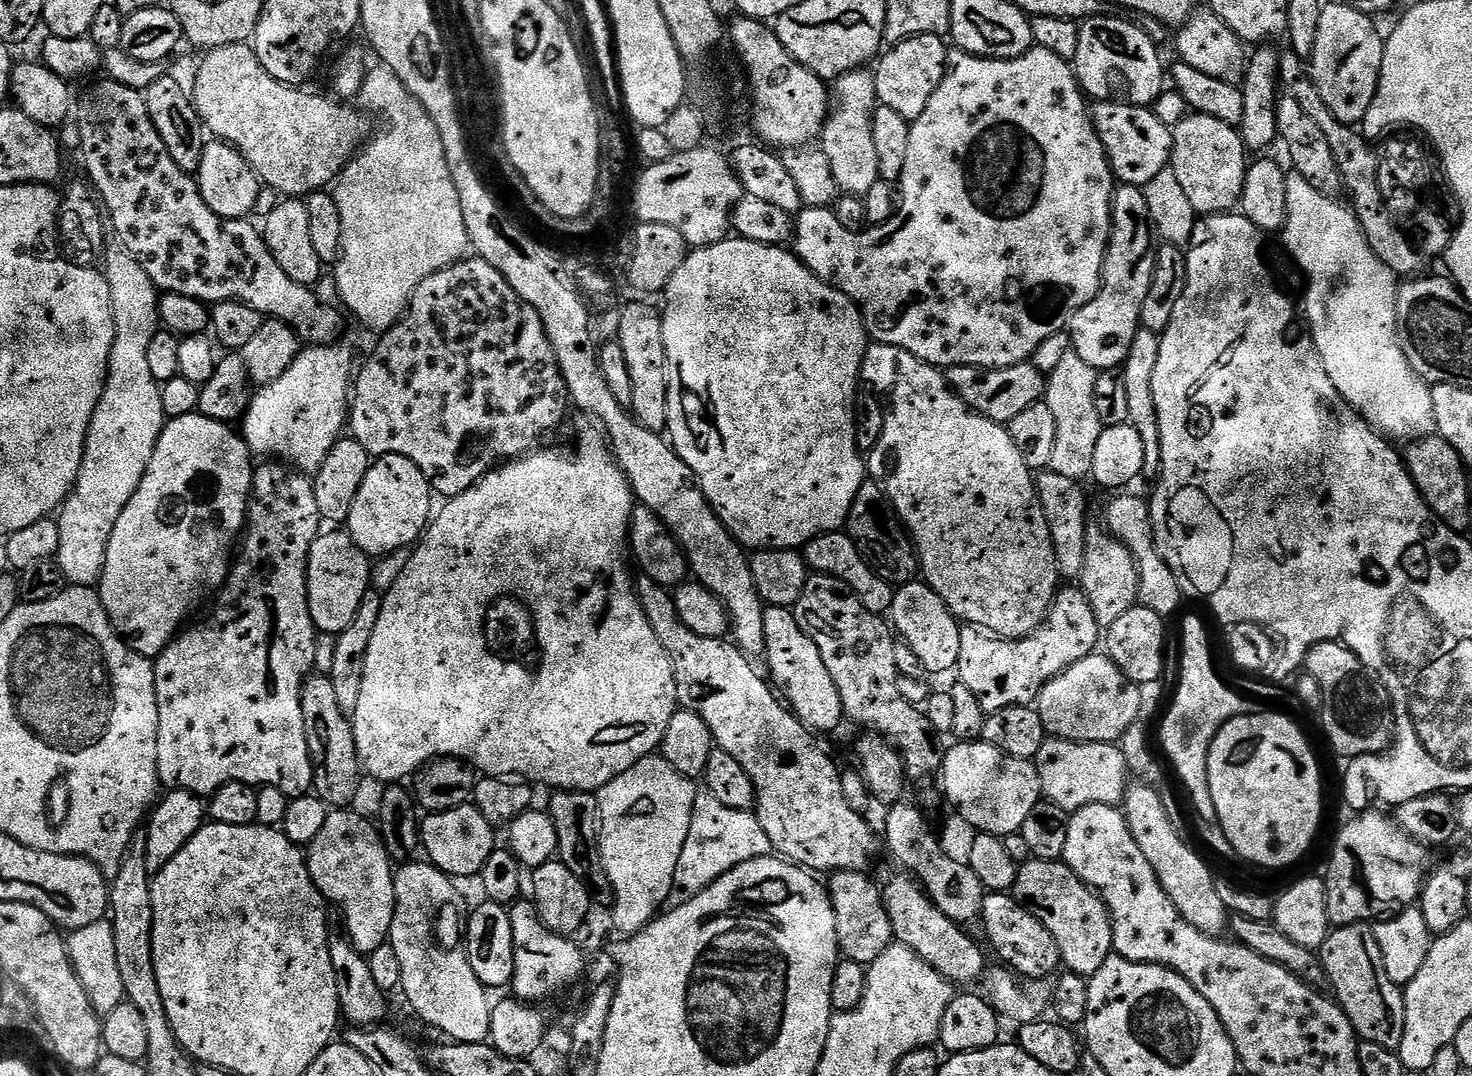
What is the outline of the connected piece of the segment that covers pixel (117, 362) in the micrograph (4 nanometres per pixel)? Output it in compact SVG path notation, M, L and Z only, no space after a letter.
M109 239L102 255L102 271L110 286L110 306L114 310L114 346L110 350L102 398L86 434L82 464L72 492L58 509L56 520L58 550L54 559L65 581L78 588L99 585L110 534L122 510L126 510L126 502L130 502L134 490L138 490L166 423L160 393L162 384L150 374L147 356L150 341L162 328L161 293L150 274L138 266L119 240Z

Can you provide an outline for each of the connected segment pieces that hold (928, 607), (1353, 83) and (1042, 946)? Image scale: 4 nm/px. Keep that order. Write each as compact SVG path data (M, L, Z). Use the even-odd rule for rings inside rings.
M909 582L899 585L892 598L890 624L895 635L918 654L918 662L928 674L934 672L952 672L958 662L960 649L961 621L952 615L952 611L942 602L942 598L927 582Z
M1342 2L1325 3L1322 22L1318 22L1318 38L1310 57L1312 84L1322 94L1322 102L1330 106L1330 114L1338 122L1359 125L1374 102L1382 74L1385 37L1380 36L1371 15L1359 12Z
M988 892L979 910L978 920L984 923L989 942L1005 960L1001 961L1021 977L1030 976L1036 980L1052 971L1055 973L1061 967L1060 951L1058 942L1054 942L1054 934L1050 934L1050 930L1046 930L1046 926L1042 926L1042 922L1038 922L1038 918L1034 918L1034 914L1030 914L1030 910L1022 907L1016 897L1008 892Z

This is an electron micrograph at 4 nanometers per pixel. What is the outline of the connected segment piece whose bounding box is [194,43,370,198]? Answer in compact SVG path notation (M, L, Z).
M247 43L227 44L221 48L214 48L205 56L208 57L201 62L200 69L196 72L196 92L194 88L194 103L201 120L204 122L205 129L207 129L215 139L223 140L224 143L230 144L232 147L238 149L238 151L240 151L246 158L248 165L255 170L261 181L263 181L267 187L279 192L281 197L307 198L312 192L319 192L327 189L329 185L339 177L340 173L343 172L344 167L352 161L353 156L363 149L366 141L369 139L369 117L365 115L359 107L349 106L347 103L341 102L339 99L333 98L331 95L328 95L329 97L315 96L312 92L303 92L306 91L303 87L292 87L288 84L283 84L276 78L272 78L270 74L263 69L262 64L256 57L255 48L249 46Z

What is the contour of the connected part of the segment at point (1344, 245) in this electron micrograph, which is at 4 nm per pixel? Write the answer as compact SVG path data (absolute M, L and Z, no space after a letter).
M1295 170L1288 172L1288 181L1286 182L1286 222L1282 229L1282 234L1283 236L1285 235L1285 245L1283 244L1283 247L1286 249L1289 257L1296 261L1297 268L1306 277L1306 283L1310 290L1310 314L1306 317L1306 324L1310 329L1312 341L1316 343L1316 349L1326 366L1326 374L1330 378L1330 382L1334 382L1334 386L1340 391L1340 397L1348 404L1351 404L1377 432L1388 438L1393 438L1392 436L1408 436L1407 438L1431 436L1436 426L1431 387L1428 381L1422 379L1416 373L1414 366L1410 366L1410 362L1400 345L1400 340L1396 337L1396 290L1398 287L1398 277L1395 272L1392 272L1376 257L1374 250L1366 242L1364 232L1360 229L1360 224L1356 220L1355 212L1352 211L1351 207L1344 205L1343 208L1340 204L1342 203L1339 199L1327 197L1326 194L1322 194L1316 190L1314 186L1310 186L1301 173Z

